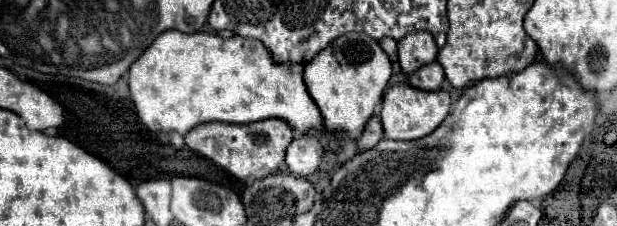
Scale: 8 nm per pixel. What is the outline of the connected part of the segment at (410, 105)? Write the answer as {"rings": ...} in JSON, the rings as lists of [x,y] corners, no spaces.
{"rings":[[[392,85],[382,99],[382,127],[384,127],[384,137],[386,139],[396,139],[396,141],[412,141],[412,139],[422,139],[428,133],[432,133],[448,115],[450,111],[450,95],[446,91],[420,91],[410,85]]]}

